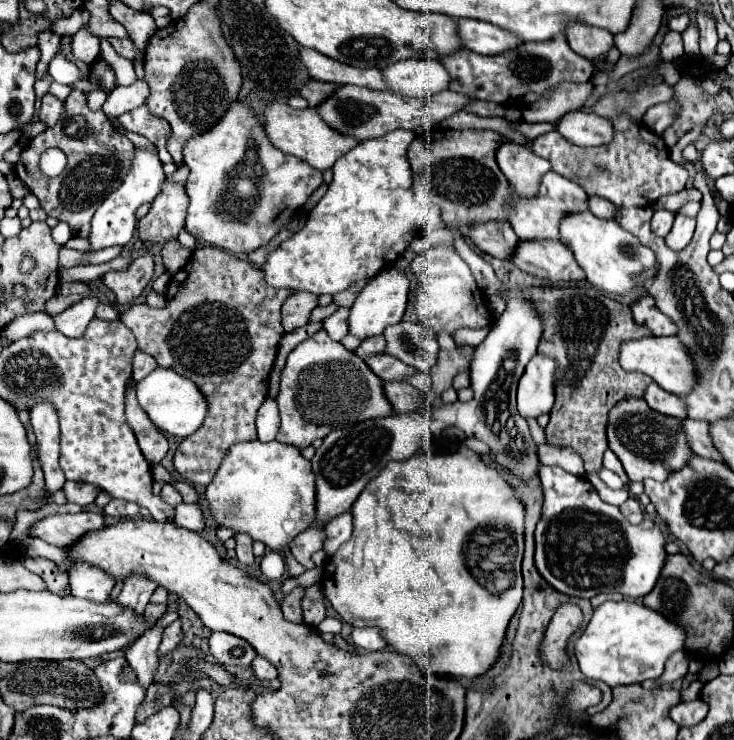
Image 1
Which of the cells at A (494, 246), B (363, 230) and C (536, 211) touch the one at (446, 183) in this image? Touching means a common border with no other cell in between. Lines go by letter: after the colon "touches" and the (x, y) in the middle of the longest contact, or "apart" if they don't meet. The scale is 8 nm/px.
A: touches (487, 222)
B: touches (409, 164)
C: touches (508, 206)

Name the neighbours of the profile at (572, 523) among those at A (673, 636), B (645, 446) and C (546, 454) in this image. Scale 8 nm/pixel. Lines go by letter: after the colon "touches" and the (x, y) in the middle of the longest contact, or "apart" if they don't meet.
A: touches (632, 599)
B: apart
C: touches (563, 469)

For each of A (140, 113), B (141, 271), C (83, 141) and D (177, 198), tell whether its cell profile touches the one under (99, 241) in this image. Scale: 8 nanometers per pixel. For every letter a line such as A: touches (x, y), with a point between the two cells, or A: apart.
A: touches (158, 157)
B: apart
C: touches (112, 191)
D: touches (159, 189)

